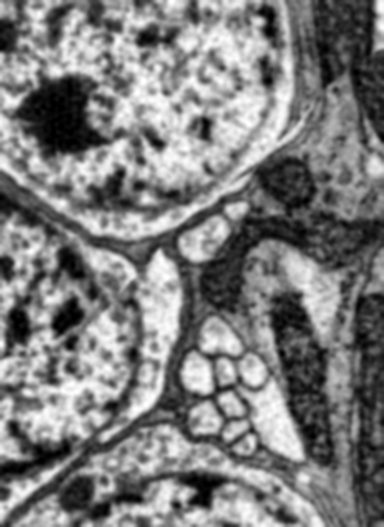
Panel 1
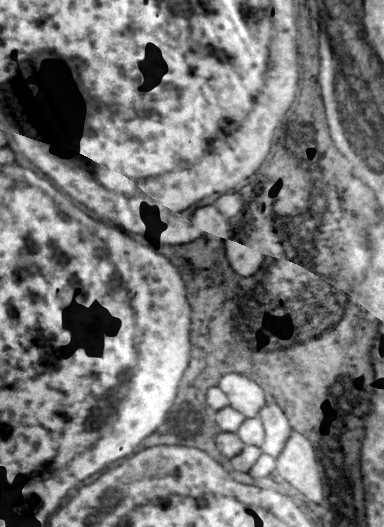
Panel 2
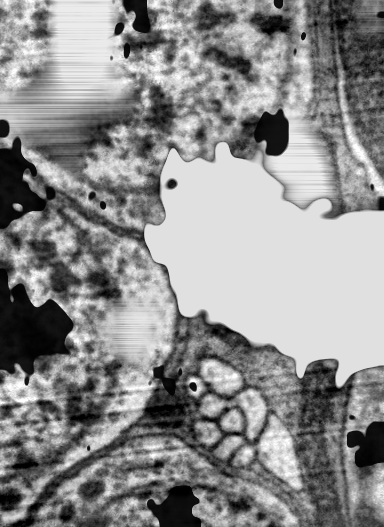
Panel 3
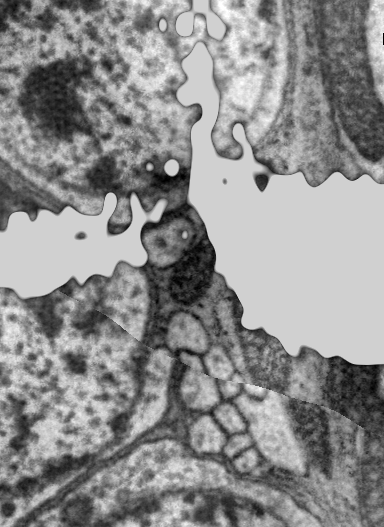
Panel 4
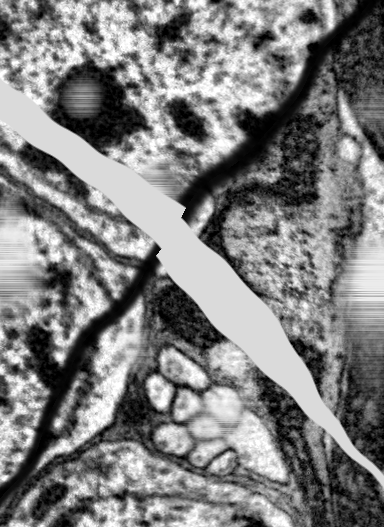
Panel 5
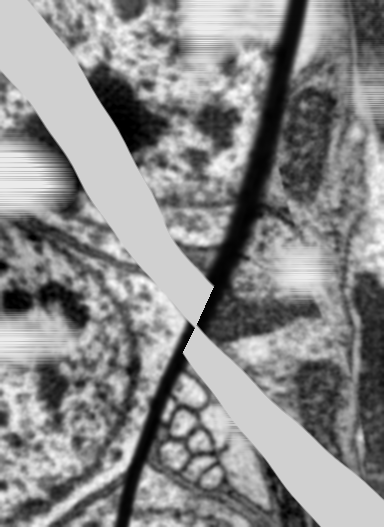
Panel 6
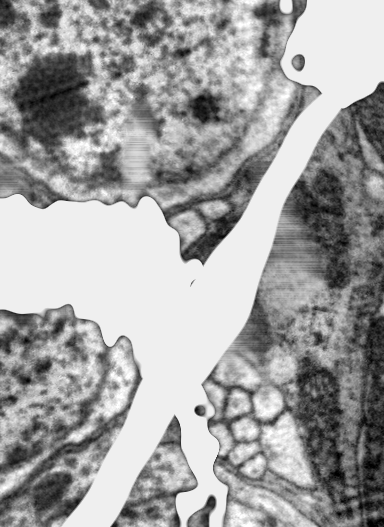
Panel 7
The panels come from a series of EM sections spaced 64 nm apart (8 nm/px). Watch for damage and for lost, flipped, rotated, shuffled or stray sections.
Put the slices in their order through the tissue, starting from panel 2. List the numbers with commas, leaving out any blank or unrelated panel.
2, 3, 6, 5, 7, 1, 4

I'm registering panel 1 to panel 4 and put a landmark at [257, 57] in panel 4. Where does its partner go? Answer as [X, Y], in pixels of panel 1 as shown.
[262, 73]

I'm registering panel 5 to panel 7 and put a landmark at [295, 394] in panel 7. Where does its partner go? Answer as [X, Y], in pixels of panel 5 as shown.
[248, 386]

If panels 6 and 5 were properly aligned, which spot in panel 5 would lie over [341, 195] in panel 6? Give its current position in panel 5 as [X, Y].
[345, 210]

